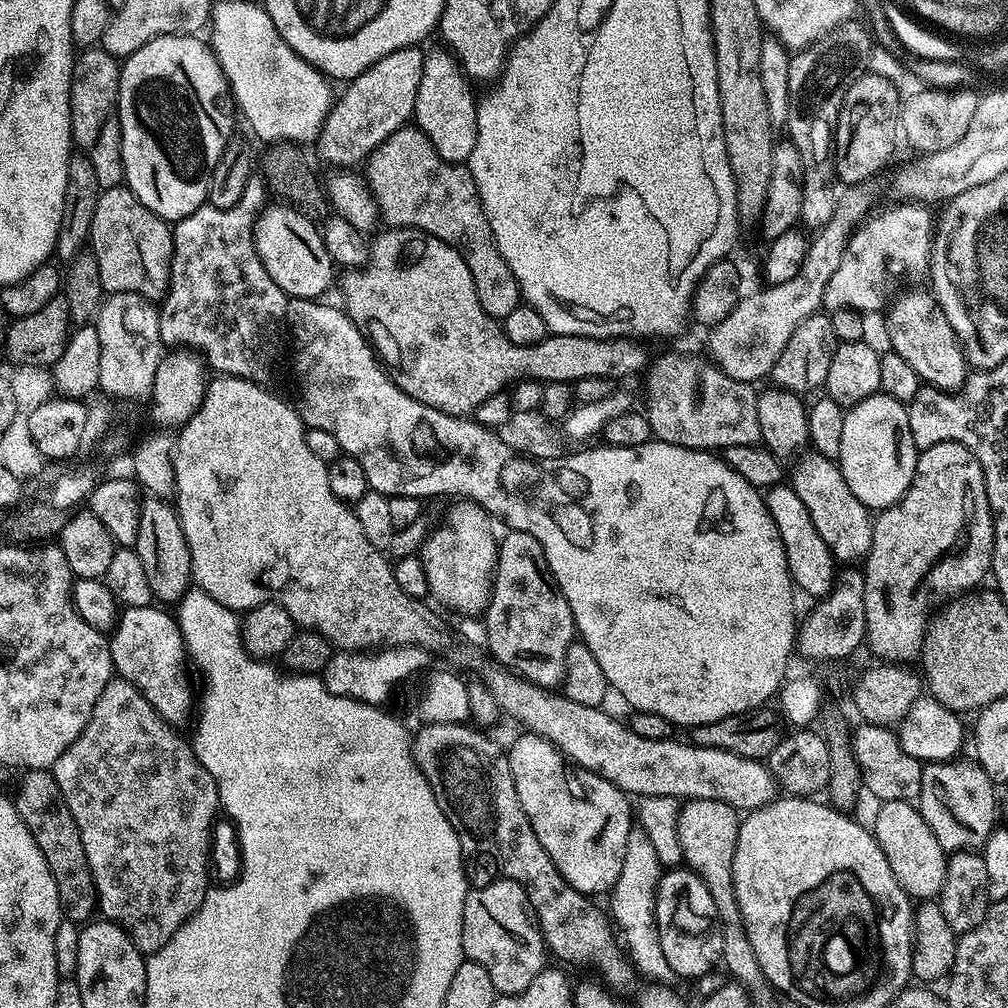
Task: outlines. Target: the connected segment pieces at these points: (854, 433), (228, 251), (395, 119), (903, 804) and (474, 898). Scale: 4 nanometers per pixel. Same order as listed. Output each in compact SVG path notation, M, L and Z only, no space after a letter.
M877 394L845 411L838 463L846 486L868 509L889 508L907 494L912 487L917 455L905 401Z
M253 174L250 180L246 182L246 190L242 190L242 198L238 198L238 202L234 202L234 206L219 208L206 202L201 208L194 210L194 214L175 221L172 228L172 265L170 266L168 290L165 292L163 300L159 301L158 304L158 311L160 313L160 341L165 346L172 350L191 350L193 353L199 354L202 357L203 363L211 371L213 368L213 373L237 376L243 380L249 380L255 384L265 386L271 385L272 375L276 372L276 363L279 362L280 355L284 352L284 336L286 340L288 302L290 299L278 286L278 282L274 282L274 278L270 278L270 274L266 274L266 266L262 266L262 258L258 258L256 222L260 219L261 213L264 212L266 205L269 203L267 200L270 200L270 189L263 175Z
M420 46L403 48L394 54L386 54L378 62L371 64L366 71L358 74L358 78L347 81L344 93L339 93L338 99L333 103L328 118L324 123L324 129L318 137L320 144L320 156L329 160L332 166L356 166L356 163L367 161L382 142L390 138L399 128L405 127L413 119L415 110L415 95L418 93L418 84L422 77L423 62L426 55L425 49Z
M886 800L879 807L876 821L870 824L870 831L882 854L886 854L886 862L890 862L894 876L909 897L917 901L928 902L939 897L946 882L948 856L938 838L934 838L934 830L926 826L926 818L922 818L919 807L907 800Z
M492 878L481 888L469 891L462 910L462 946L467 959L478 962L478 966L490 974L497 993L516 996L538 974L543 972L550 960L544 936L529 909L524 887L513 880Z

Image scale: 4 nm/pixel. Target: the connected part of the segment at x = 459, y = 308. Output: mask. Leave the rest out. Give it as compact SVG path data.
M393 228L370 244L368 263L362 270L352 270L344 280L346 311L362 329L377 356L390 369L398 387L410 398L451 416L467 417L490 394L503 392L520 379L569 386L582 378L602 378L606 381L624 380L649 367L650 357L639 339L630 336L558 336L550 334L534 346L514 346L506 338L501 321L488 316L478 302L470 266L462 262L462 254L446 242L417 228Z

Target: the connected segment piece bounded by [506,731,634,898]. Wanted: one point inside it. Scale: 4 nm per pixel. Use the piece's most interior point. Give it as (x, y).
(583, 822)

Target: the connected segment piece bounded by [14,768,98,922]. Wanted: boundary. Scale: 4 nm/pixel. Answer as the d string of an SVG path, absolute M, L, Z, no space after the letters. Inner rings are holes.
M43 768L27 769L21 776L24 777L16 784L14 803L34 842L38 842L38 850L42 850L46 858L50 874L54 874L63 915L77 922L91 921L98 908L96 887L82 850L78 826L62 798L62 790L58 790L58 782L52 777L51 771Z

